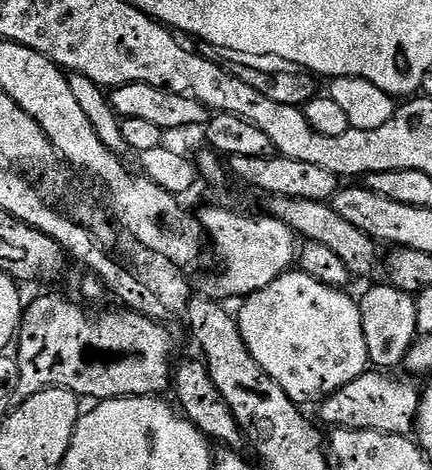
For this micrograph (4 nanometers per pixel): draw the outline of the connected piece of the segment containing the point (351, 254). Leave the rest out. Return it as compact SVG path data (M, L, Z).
M284 196L270 197L268 213L272 217L287 223L294 234L300 236L304 241L323 244L331 248L347 264L350 275L365 278L377 266L378 243L371 236L359 232L355 224L343 220L339 212L335 212L329 202L316 202L315 200L303 200L302 198L286 198Z

